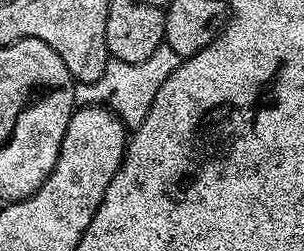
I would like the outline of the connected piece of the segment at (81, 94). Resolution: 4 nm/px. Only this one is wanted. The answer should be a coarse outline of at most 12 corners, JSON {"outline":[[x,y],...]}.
{"outline":[[164,43],[141,63],[107,60],[100,79],[75,84],[79,106],[107,105],[126,126],[176,71]]}

